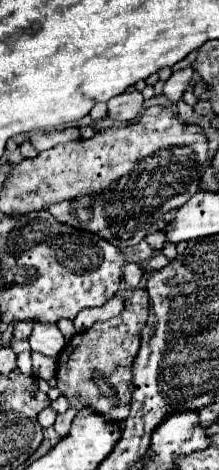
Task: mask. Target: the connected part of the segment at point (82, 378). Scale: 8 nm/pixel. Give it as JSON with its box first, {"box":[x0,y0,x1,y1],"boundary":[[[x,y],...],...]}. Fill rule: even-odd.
{"box":[54,289,148,437],"boundary":[[[136,289],[136,293],[126,299],[126,309],[114,317],[112,321],[96,323],[92,329],[84,333],[76,333],[62,353],[58,355],[56,379],[60,393],[68,399],[70,409],[64,415],[58,415],[54,429],[64,437],[70,429],[70,421],[82,409],[94,409],[100,417],[112,421],[114,425],[122,425],[130,411],[132,399],[132,363],[136,351],[142,343],[142,329],[148,319],[148,293],[144,289]]]}

